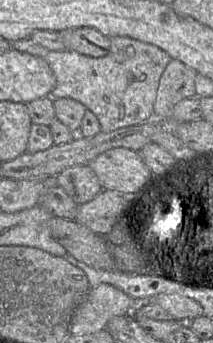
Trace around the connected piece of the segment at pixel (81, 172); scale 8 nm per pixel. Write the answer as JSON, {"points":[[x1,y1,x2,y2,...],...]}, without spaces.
{"points":[[88,164,66,168,55,180,78,205,91,201,103,190,94,170]]}

